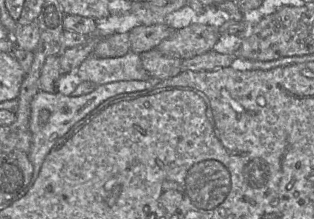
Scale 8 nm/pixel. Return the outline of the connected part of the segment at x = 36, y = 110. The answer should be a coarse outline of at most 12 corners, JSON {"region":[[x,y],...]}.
{"region":[[157,79],[112,82],[78,97],[39,91],[31,102],[29,159],[46,155],[108,99],[150,90]]}

